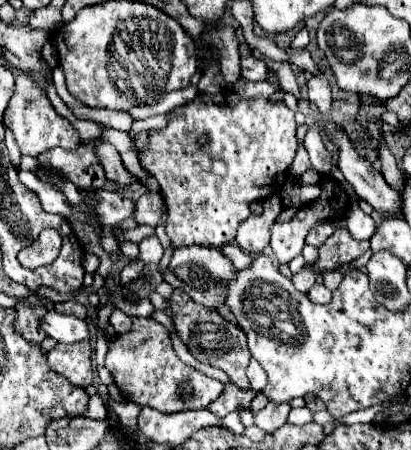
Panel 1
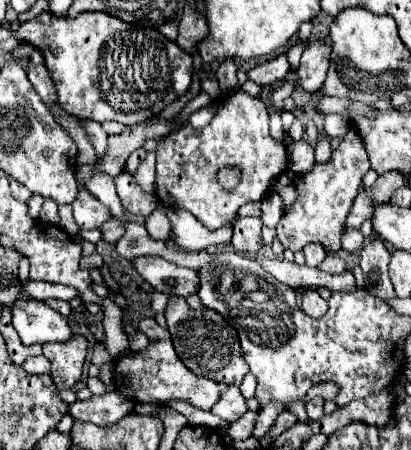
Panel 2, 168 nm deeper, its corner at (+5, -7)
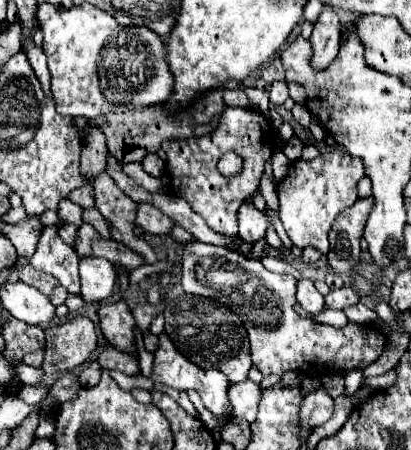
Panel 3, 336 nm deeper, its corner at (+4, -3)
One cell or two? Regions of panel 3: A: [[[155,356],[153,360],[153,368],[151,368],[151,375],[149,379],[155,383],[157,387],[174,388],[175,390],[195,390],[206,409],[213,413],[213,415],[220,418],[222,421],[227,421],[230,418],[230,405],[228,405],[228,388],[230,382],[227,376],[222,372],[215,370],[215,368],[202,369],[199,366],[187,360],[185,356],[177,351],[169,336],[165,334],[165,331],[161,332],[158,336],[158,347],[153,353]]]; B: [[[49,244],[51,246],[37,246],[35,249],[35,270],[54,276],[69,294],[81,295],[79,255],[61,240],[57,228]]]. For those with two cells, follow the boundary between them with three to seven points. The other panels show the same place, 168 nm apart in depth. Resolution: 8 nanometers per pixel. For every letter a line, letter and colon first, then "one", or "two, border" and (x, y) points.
A: one
B: one

